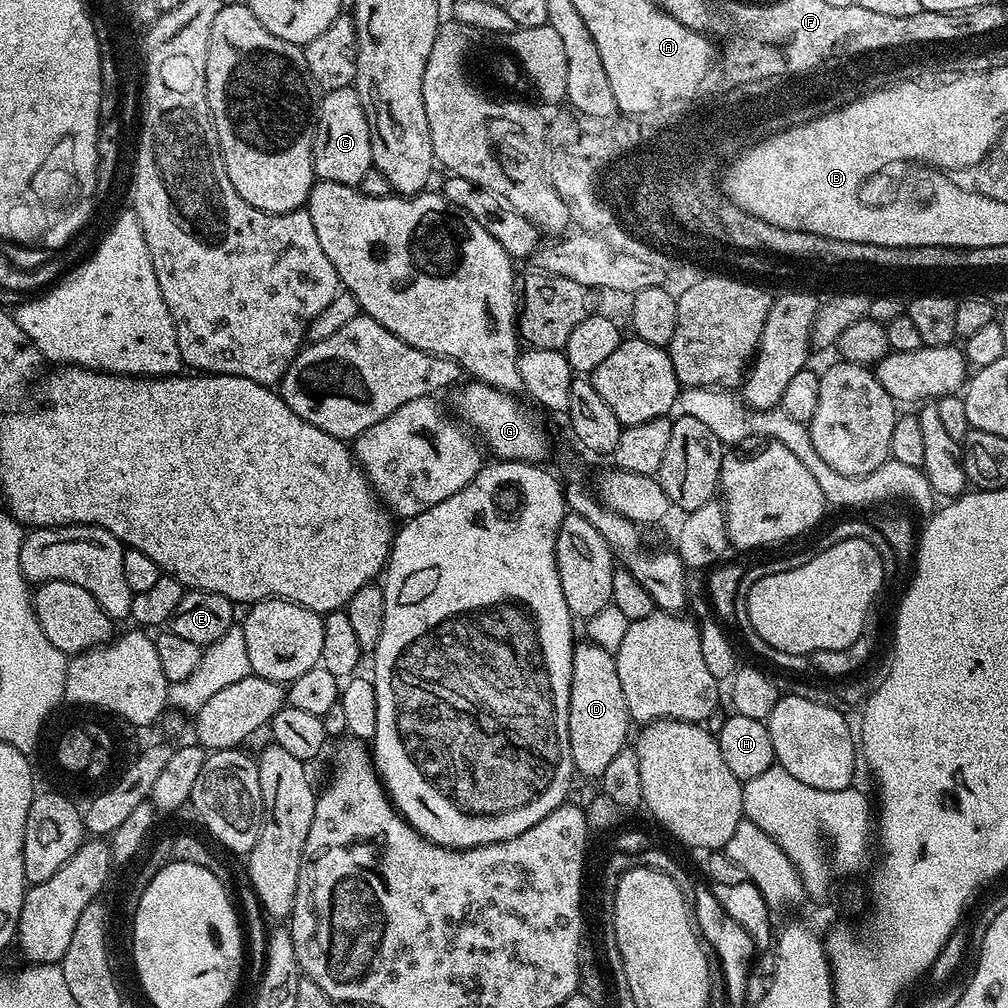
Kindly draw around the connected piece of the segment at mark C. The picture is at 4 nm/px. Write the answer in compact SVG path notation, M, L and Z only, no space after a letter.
M355 87L325 92L316 109L316 137L314 138L314 170L317 177L330 182L359 186L372 167L372 131L362 110L362 98Z

